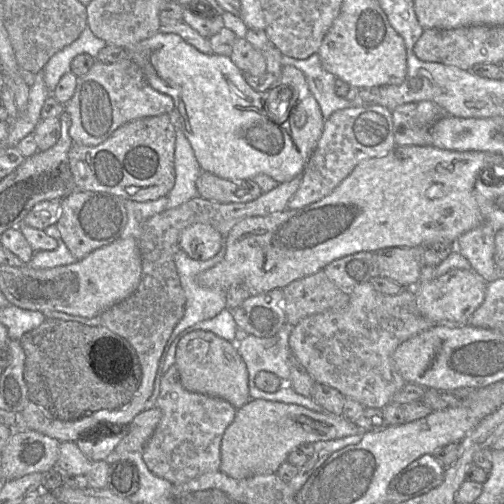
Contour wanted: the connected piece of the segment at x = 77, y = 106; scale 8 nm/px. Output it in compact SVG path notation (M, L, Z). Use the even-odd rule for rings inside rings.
M124 59L112 64L96 61L85 75L77 77L74 94L64 106L71 119L69 136L73 144L97 146L127 122L169 114L174 110L174 101L152 88L137 64Z

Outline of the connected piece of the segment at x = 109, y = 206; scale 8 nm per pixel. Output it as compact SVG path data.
M75 190L60 200L56 226L70 253L81 260L89 253L120 238L127 222L124 200L103 192Z

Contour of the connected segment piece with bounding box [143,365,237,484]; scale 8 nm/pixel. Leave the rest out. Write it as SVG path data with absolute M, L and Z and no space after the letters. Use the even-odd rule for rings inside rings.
M174 365L162 376L156 406L161 410L162 417L143 449L143 459L149 470L172 484L186 483L201 474L220 470L221 440L225 430L233 422L237 409L219 397L186 390Z

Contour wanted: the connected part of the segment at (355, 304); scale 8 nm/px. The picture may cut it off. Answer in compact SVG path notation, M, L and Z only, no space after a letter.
M368 281L350 290L350 303L343 311L327 310L304 317L295 324L289 335L289 347L315 383L329 385L345 398L356 400L365 408L381 409L391 403L394 394L406 384L396 370L394 351L401 343L431 326L433 323L418 310L413 290L404 289L399 294L386 295L375 290Z

